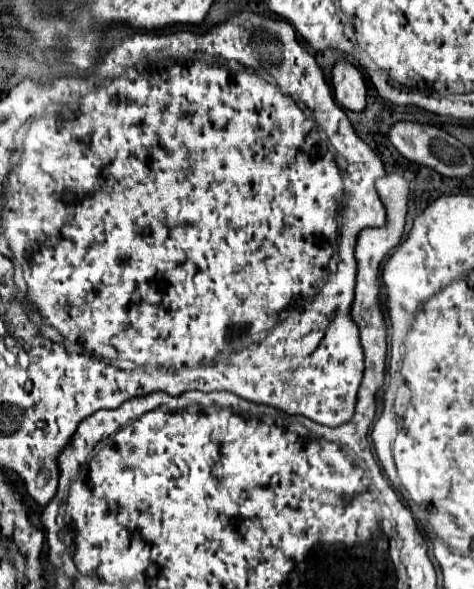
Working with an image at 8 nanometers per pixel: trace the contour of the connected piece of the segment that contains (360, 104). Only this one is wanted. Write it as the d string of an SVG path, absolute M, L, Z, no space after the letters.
M338 62L332 72L332 84L334 84L336 100L344 108L348 108L352 112L364 112L366 86L364 86L362 74L354 66L350 66L346 62Z

